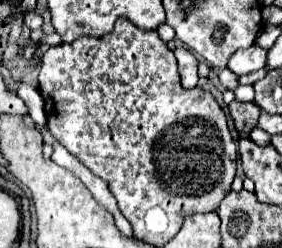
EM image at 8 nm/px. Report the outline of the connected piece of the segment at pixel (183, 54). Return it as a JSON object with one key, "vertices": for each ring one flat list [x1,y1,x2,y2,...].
{"vertices":[[176,49,176,63,178,63,178,73,182,77,182,87,192,89,196,87,196,77,198,77,198,61,188,49]]}

